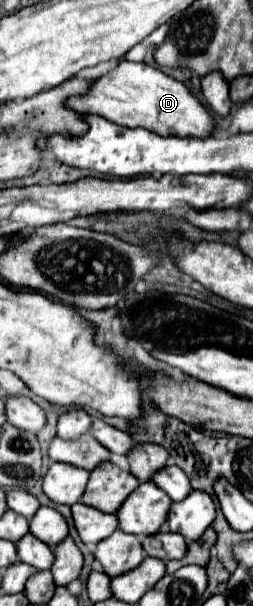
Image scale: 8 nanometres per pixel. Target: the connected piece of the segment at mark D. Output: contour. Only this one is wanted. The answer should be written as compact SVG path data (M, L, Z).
M119 62L117 68L109 70L93 82L87 96L71 98L67 106L81 114L99 114L119 126L143 126L159 134L171 134L181 138L207 138L207 134L213 134L215 130L215 120L209 110L181 80L175 80L161 70L141 62Z

